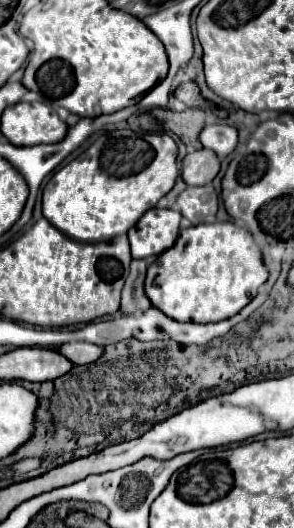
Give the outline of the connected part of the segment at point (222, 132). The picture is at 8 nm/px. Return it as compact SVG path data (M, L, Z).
M225 124L205 126L199 134L199 140L205 148L213 150L219 158L225 158L237 146L237 130L233 126L225 126Z

